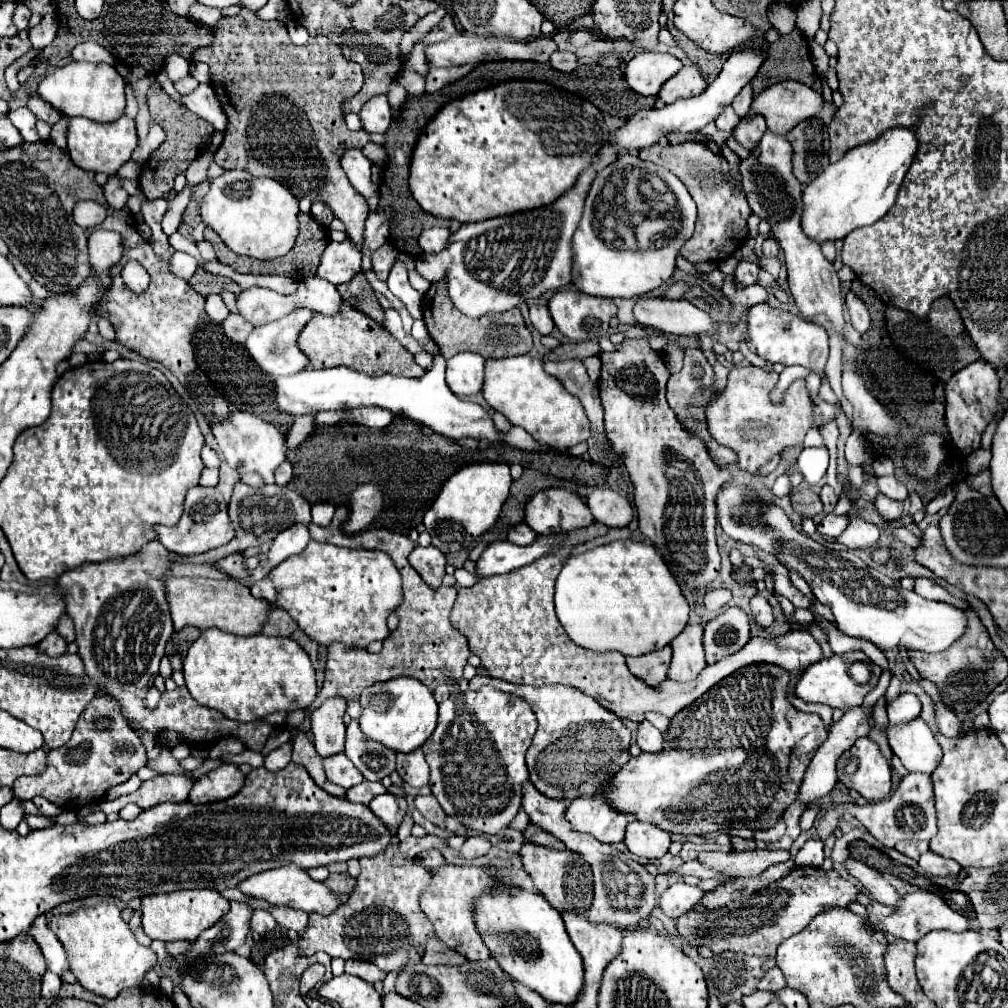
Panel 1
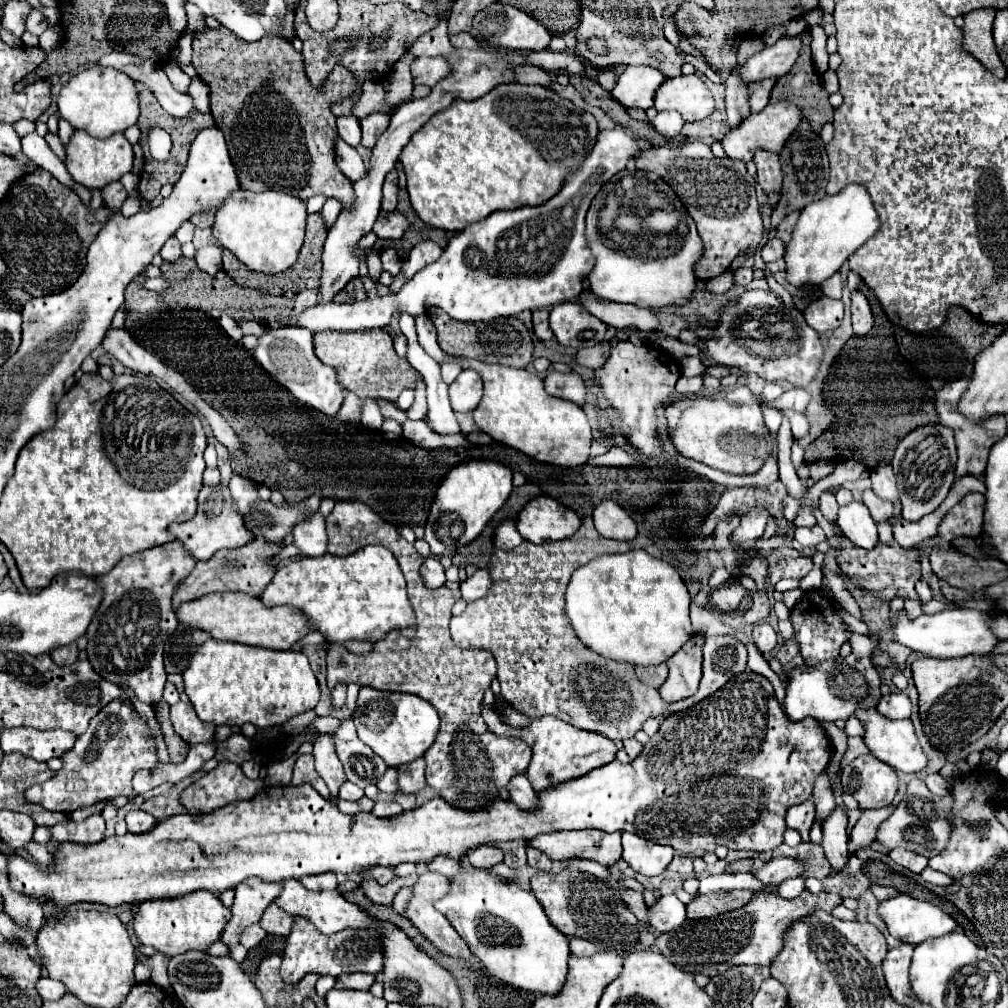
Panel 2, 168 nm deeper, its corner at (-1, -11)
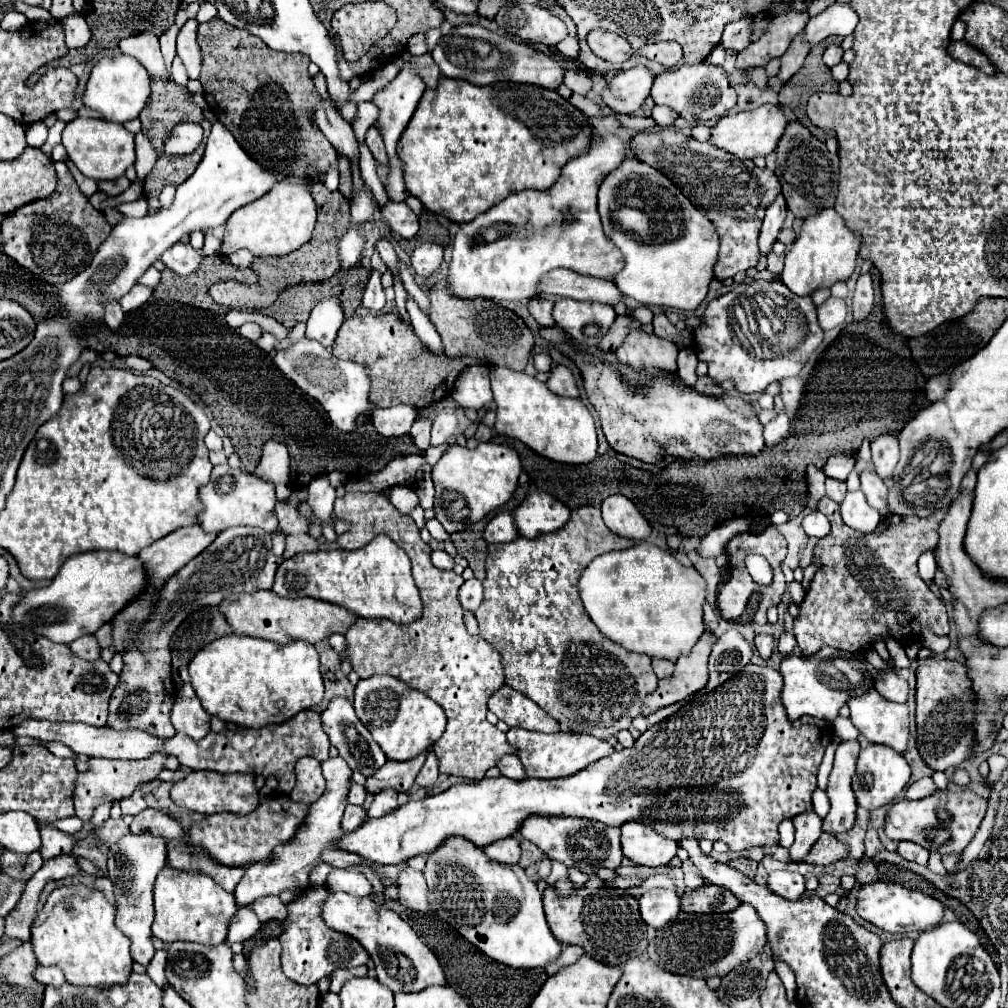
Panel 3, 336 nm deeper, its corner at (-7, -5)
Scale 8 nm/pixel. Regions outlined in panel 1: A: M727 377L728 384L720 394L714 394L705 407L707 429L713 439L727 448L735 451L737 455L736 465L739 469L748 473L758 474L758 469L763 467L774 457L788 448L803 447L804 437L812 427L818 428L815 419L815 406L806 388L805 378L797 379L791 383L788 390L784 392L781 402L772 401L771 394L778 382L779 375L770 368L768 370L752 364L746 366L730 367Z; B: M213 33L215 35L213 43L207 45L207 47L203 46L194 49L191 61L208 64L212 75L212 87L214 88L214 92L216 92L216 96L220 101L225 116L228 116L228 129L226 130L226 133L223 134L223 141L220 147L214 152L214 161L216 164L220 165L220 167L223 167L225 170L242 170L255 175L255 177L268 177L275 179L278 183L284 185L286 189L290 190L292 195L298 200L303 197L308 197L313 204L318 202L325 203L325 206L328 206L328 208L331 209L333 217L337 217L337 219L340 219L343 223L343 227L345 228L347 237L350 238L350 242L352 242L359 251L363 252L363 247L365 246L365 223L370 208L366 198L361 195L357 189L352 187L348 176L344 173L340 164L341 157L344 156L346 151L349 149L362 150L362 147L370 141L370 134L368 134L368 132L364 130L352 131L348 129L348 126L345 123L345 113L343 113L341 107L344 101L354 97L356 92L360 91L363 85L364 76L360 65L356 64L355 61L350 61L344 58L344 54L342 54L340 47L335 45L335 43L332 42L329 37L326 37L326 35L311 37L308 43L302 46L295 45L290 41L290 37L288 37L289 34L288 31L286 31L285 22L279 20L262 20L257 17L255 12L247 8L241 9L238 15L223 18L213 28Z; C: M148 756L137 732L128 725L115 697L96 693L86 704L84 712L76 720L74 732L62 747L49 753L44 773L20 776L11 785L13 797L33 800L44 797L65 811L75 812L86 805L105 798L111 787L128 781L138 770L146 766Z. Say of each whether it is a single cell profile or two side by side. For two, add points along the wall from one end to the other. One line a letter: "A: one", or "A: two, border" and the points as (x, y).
A: one
B: one
C: one

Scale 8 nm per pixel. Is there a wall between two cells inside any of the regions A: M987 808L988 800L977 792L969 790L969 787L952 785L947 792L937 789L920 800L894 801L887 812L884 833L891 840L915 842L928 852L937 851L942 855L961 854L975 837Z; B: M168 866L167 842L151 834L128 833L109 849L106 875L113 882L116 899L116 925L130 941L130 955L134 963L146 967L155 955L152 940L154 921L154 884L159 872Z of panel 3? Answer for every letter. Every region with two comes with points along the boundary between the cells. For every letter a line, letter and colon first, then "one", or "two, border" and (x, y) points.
A: one
B: one

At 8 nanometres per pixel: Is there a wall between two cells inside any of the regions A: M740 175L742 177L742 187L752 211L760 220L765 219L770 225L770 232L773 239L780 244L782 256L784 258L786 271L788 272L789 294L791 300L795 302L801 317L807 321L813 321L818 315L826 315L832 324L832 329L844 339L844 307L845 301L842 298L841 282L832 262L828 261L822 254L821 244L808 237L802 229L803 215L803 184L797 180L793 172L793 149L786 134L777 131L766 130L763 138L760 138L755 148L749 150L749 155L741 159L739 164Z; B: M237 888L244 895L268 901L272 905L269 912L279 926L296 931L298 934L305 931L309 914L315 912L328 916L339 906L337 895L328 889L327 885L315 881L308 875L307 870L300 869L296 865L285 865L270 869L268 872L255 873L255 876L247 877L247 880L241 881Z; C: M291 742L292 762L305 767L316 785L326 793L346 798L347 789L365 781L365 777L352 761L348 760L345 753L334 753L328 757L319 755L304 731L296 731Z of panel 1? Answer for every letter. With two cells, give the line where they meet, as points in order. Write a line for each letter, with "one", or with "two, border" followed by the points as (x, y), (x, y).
A: one
B: two, border (272, 906), (286, 905), (309, 913)
C: two, border (323, 757), (321, 765), (325, 776), (346, 789)

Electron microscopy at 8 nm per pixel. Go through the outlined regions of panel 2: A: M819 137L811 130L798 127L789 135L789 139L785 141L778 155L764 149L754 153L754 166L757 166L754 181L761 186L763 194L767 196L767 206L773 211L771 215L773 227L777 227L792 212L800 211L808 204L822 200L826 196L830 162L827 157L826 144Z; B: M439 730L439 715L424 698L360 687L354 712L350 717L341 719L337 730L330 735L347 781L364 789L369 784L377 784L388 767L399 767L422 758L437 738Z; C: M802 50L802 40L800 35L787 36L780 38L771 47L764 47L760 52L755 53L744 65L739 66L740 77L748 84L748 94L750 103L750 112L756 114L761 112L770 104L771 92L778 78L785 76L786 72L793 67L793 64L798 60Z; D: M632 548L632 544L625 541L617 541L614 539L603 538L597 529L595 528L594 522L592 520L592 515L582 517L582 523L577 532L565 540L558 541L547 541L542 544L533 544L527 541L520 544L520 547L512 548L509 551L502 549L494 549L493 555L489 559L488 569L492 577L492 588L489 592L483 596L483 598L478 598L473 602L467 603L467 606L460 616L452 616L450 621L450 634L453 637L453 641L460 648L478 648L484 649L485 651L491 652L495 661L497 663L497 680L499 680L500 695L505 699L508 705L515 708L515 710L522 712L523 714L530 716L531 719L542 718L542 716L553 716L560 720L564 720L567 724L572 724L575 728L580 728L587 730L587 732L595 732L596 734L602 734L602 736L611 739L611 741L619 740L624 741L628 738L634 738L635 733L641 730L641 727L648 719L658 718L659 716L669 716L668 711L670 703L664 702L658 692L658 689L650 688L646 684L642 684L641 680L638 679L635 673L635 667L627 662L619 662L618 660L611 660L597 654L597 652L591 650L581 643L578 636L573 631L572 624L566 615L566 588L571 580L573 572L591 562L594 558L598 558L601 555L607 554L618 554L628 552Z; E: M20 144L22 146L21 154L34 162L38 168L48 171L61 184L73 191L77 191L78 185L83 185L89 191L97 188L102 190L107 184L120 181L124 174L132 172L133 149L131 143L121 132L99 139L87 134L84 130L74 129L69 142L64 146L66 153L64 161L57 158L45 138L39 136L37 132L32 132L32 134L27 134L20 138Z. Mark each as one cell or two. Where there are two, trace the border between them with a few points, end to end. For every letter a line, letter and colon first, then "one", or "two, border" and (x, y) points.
A: two, border (778, 154), (783, 174), (780, 194), (774, 211)
B: two, border (350, 716), (357, 736), (387, 767)
C: two, border (777, 78), (772, 76), (759, 79), (748, 85)
D: one
E: two, border (64, 161), (66, 170), (78, 184)

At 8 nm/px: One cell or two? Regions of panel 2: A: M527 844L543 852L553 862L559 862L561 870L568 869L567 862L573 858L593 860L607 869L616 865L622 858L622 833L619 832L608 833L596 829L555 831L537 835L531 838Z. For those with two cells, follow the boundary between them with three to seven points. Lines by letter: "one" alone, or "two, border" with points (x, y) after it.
A: one

